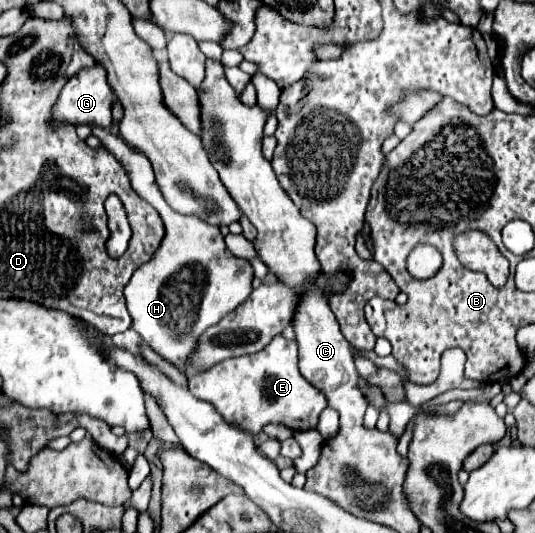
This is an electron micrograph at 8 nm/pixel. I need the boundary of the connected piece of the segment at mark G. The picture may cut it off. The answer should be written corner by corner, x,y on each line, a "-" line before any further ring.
95,64
93,68
85,68
79,74
75,74
61,90
57,102
51,108
51,120
49,124
53,128
71,124
71,126
79,126
79,124
87,124
87,126
99,126
99,128
109,128
111,126
111,102
113,102
113,92
107,84
107,76
105,70

